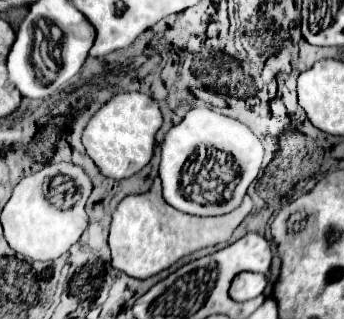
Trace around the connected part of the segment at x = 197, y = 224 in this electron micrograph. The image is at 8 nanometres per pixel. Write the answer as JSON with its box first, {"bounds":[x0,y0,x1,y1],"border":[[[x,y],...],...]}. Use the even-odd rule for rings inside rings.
{"bounds":[108,179,252,279],"border":[[[156,179],[148,193],[128,195],[114,209],[110,223],[110,237],[108,237],[108,245],[112,251],[112,267],[136,279],[152,277],[196,249],[226,243],[232,231],[250,213],[250,209],[252,209],[252,201],[250,197],[244,197],[242,205],[230,211],[228,215],[220,215],[220,217],[188,215],[170,207],[162,199],[160,179]]]}

